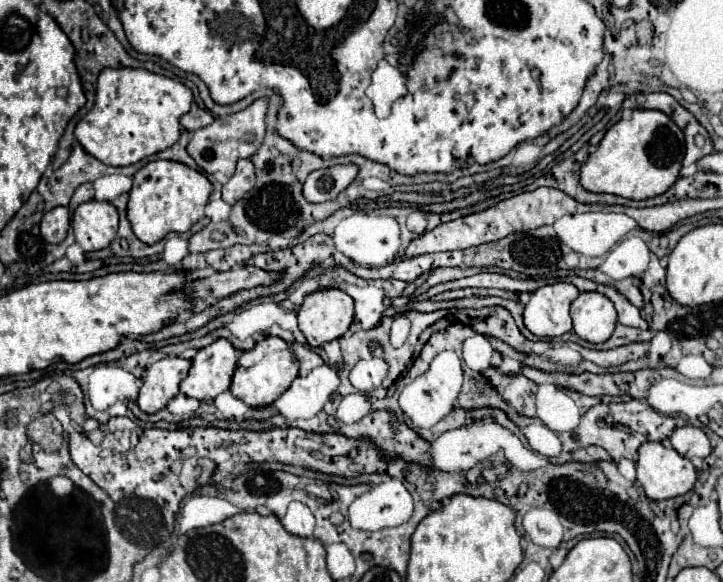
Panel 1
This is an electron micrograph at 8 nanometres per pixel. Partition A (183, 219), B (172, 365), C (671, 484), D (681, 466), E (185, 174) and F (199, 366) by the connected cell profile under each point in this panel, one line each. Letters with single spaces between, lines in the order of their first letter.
A E
B
C D
F

